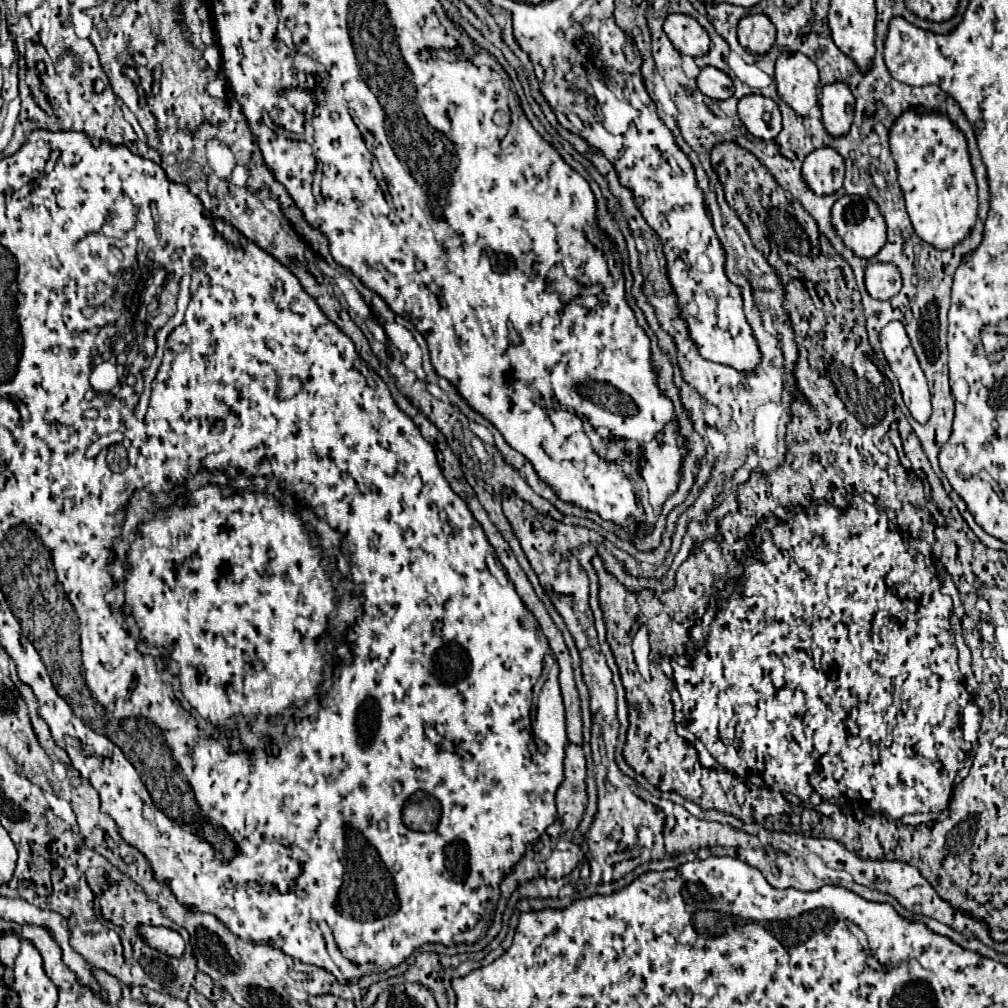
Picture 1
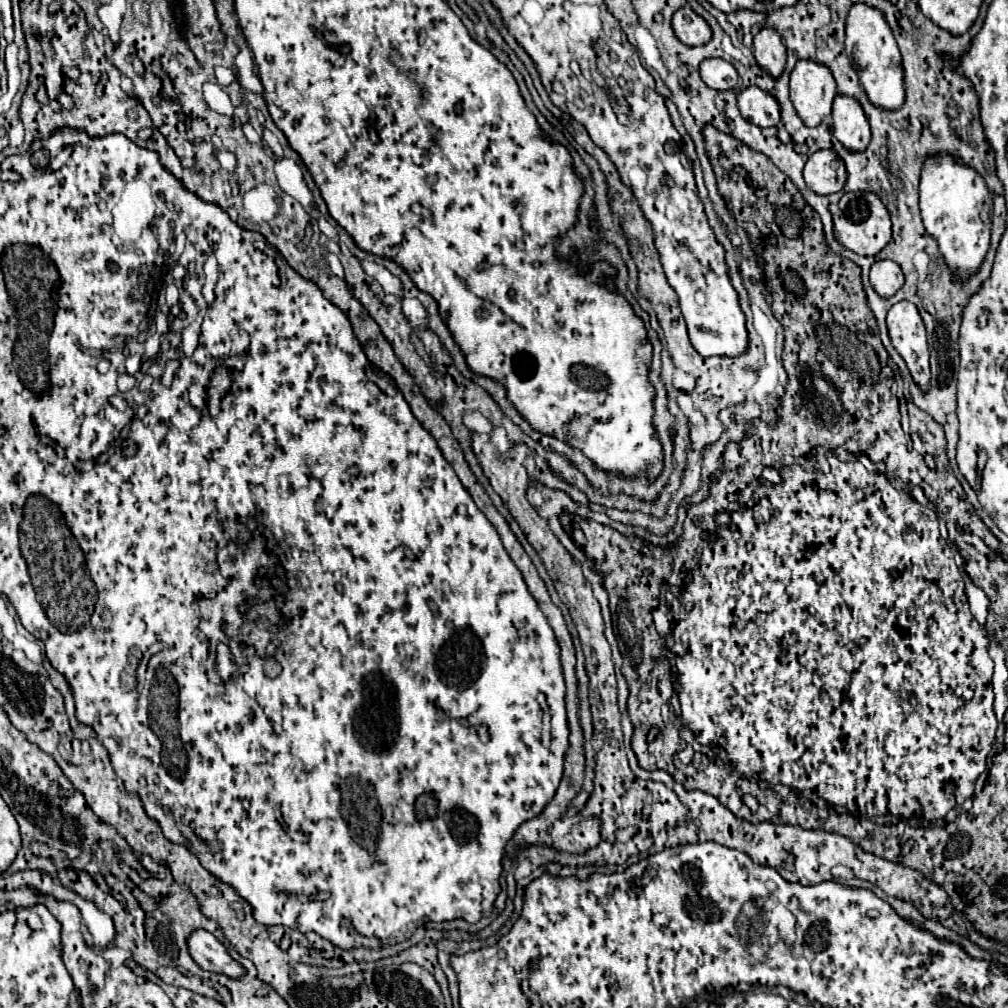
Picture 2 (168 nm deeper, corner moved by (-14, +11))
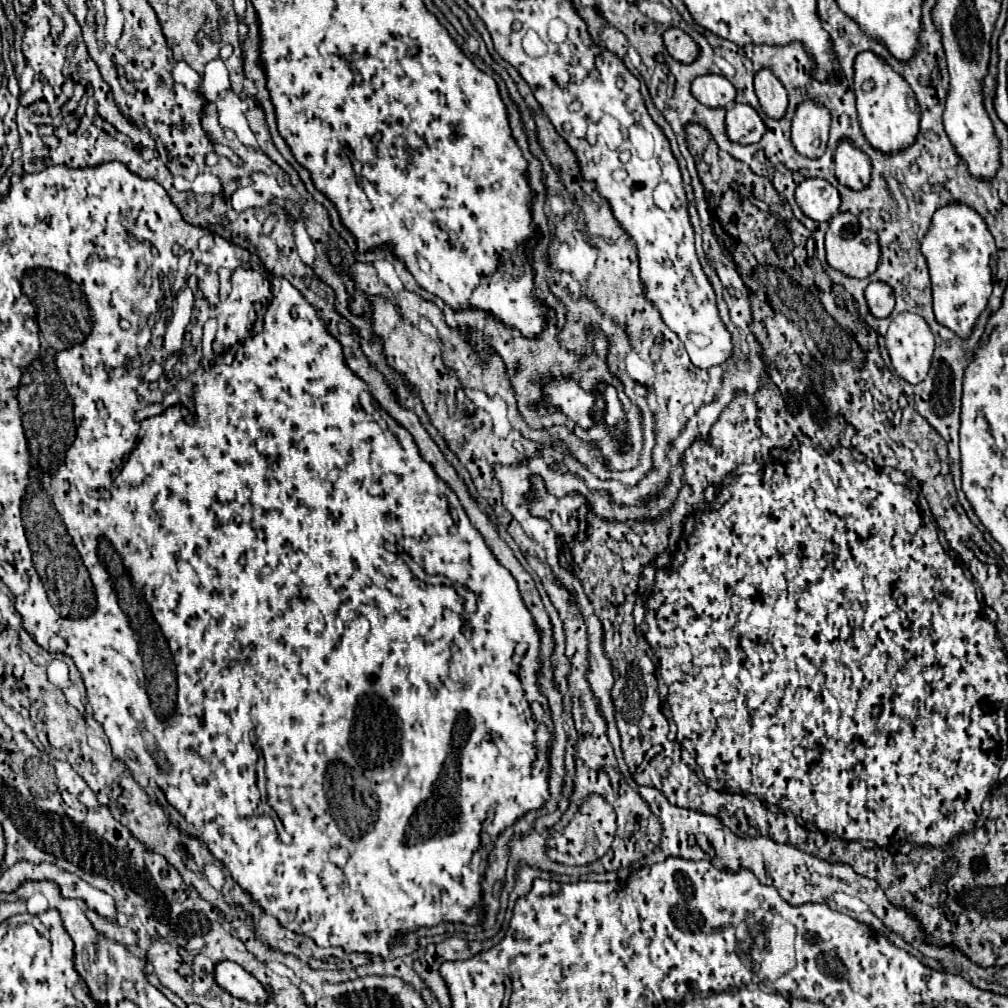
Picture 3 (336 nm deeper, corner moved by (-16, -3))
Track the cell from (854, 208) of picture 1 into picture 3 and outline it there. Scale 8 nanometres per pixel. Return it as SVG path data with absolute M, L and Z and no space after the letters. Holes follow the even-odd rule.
M838 212L830 220L830 228L826 232L826 260L832 268L852 276L852 278L868 278L876 272L880 264L880 242L878 234L870 228L862 228L860 220L850 212Z

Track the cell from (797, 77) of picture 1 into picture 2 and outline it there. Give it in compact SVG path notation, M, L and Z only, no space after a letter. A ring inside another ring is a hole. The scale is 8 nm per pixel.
M800 60L790 74L790 100L800 120L814 128L832 112L836 82L832 72L818 62Z

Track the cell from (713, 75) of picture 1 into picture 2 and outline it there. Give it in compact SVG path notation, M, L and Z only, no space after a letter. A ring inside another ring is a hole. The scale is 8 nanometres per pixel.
M708 58L700 64L700 78L708 88L730 90L738 82L738 72L722 58Z

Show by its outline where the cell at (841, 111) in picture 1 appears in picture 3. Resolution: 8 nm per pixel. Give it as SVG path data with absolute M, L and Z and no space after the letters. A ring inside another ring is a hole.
M842 138L838 142L838 148L834 152L834 166L836 166L836 178L840 184L862 190L870 182L872 162L866 152L862 152L852 140Z

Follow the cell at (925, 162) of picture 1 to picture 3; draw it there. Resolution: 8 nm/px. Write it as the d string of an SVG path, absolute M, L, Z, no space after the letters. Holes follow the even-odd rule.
M962 202L940 206L922 240L922 254L930 268L936 320L966 338L988 302L996 274L996 244L984 218Z

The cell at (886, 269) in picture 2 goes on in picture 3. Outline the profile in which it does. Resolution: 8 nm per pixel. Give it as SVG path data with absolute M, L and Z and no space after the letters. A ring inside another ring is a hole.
M870 282L866 288L868 308L876 318L886 318L894 310L894 290L886 282Z

